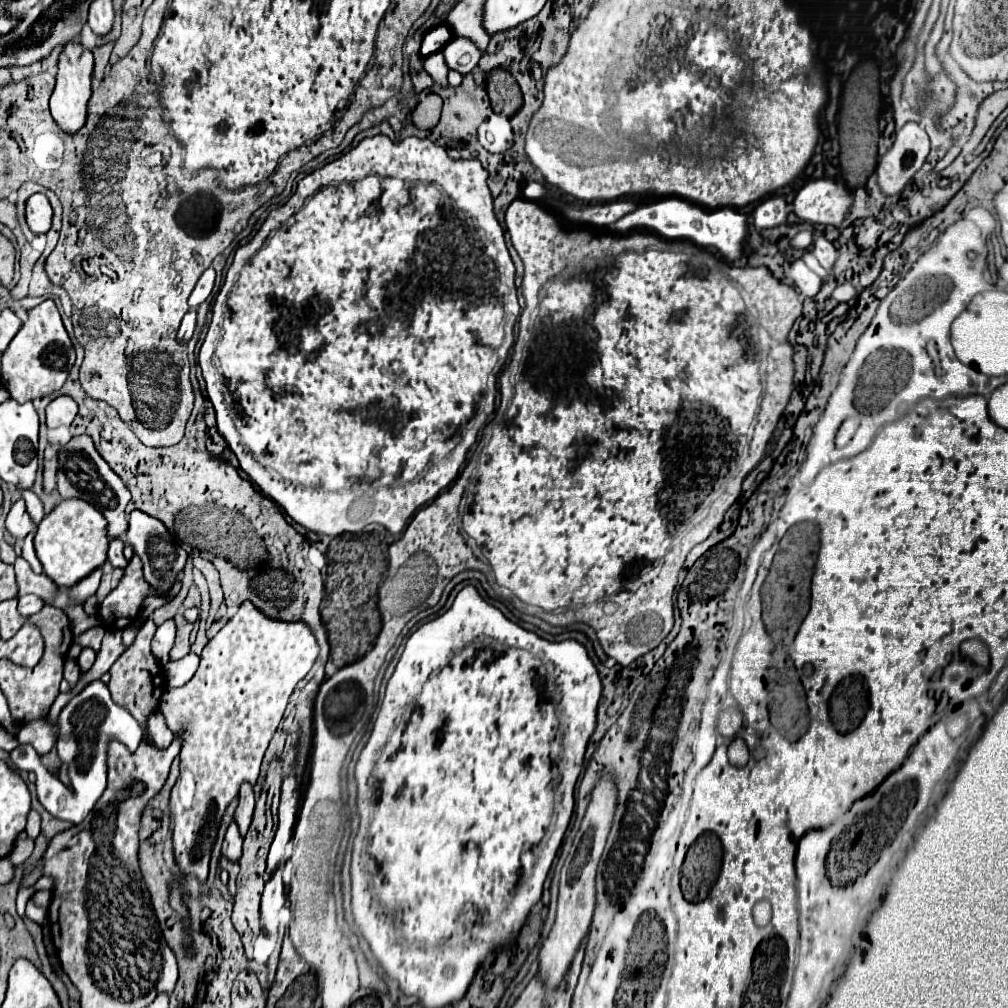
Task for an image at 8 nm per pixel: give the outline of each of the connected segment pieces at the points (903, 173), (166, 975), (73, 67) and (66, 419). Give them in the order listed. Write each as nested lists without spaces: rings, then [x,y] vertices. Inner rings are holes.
[[[906,122],[896,132],[896,144],[880,158],[876,174],[884,194],[898,194],[924,164],[930,152],[930,138],[920,122]]]
[[[162,944],[162,974],[156,982],[156,994],[160,994],[160,992],[170,994],[174,990],[176,978],[178,978],[178,970],[176,970],[174,952],[166,944]]]
[[[70,42],[64,46],[58,62],[56,88],[50,98],[50,112],[54,122],[68,134],[78,132],[86,124],[86,110],[90,100],[90,76],[92,76],[92,52],[84,50],[78,42]]]
[[[58,396],[46,406],[46,424],[48,428],[70,426],[76,412],[78,412],[78,406],[70,396]]]

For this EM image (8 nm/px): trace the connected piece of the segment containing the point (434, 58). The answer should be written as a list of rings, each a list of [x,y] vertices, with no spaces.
[[[442,50],[424,58],[424,70],[434,78],[434,82],[440,82],[442,86],[446,86],[448,66],[446,66],[446,60],[442,58]]]

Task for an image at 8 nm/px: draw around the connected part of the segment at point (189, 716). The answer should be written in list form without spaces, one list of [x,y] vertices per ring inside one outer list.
[[[246,600],[240,610],[226,622],[226,626],[204,646],[194,678],[184,686],[164,691],[158,711],[164,714],[172,732],[183,738],[180,776],[170,792],[174,860],[180,874],[194,874],[200,882],[208,880],[210,854],[224,810],[238,796],[238,790],[244,782],[250,782],[252,786],[258,782],[264,752],[282,722],[290,694],[294,686],[308,674],[318,652],[320,648],[316,644],[316,636],[310,626],[306,626],[306,622],[270,618],[256,610],[250,600]]]

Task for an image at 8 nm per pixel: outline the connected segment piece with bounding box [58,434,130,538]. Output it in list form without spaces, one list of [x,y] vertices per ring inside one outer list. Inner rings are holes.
[[[88,434],[74,436],[68,444],[64,444],[58,452],[60,468],[58,468],[58,492],[62,498],[82,498],[90,502],[96,510],[104,514],[108,520],[108,536],[116,538],[126,532],[128,520],[126,520],[126,504],[130,502],[130,490],[126,488],[124,480],[110,470],[110,466],[104,462],[104,458],[98,454],[94,440],[90,440]]]

